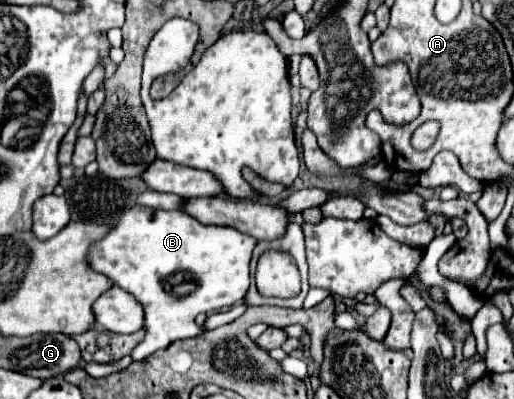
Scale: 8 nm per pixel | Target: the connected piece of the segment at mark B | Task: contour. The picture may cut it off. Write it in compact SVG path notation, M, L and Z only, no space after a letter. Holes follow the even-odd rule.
M132 207L120 215L120 219L114 223L114 227L86 253L86 263L94 269L106 275L114 285L122 287L130 295L136 297L136 301L144 307L144 339L136 345L132 351L132 359L140 361L152 355L152 351L158 351L160 347L168 347L168 343L176 339L196 337L196 317L200 313L218 311L222 307L240 303L248 291L250 285L250 255L256 245L256 239L240 233L234 227L216 227L216 225L202 225L200 221L192 219L190 215L184 215L182 211L158 211L150 207ZM180 281L194 283L194 291L188 295L176 295L172 287Z

